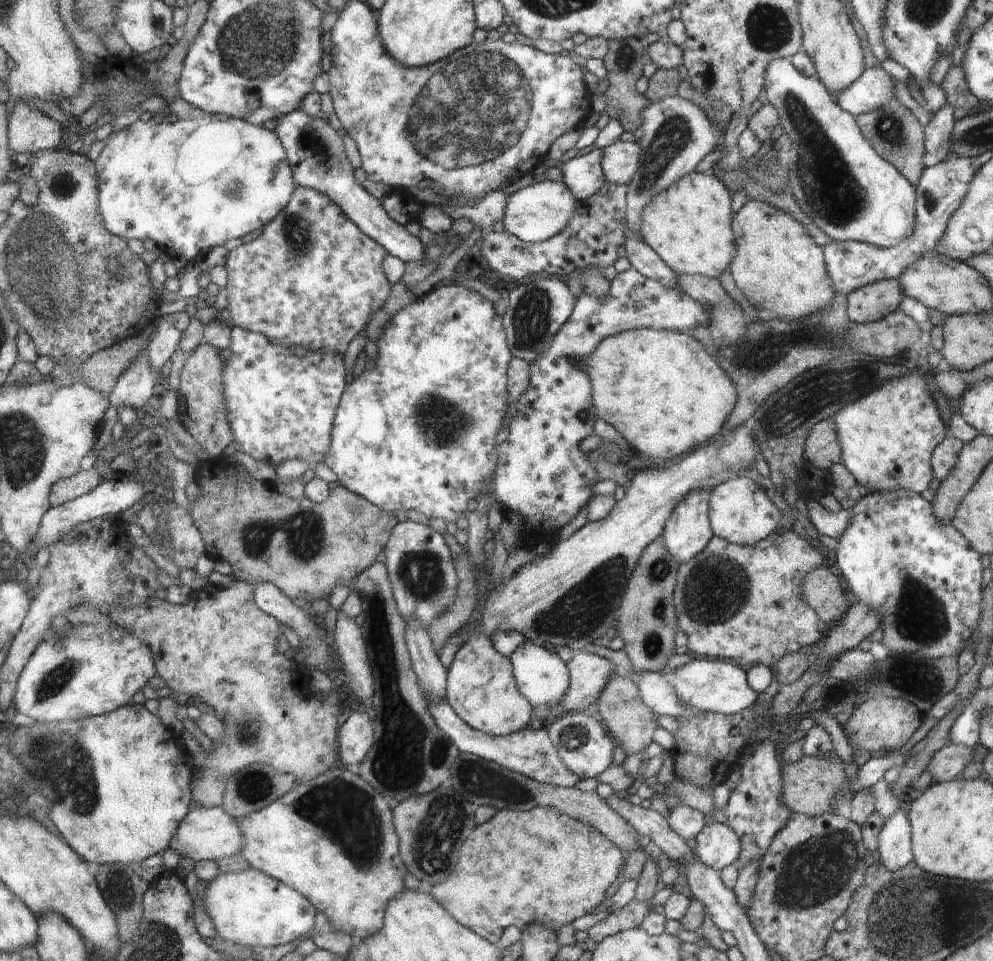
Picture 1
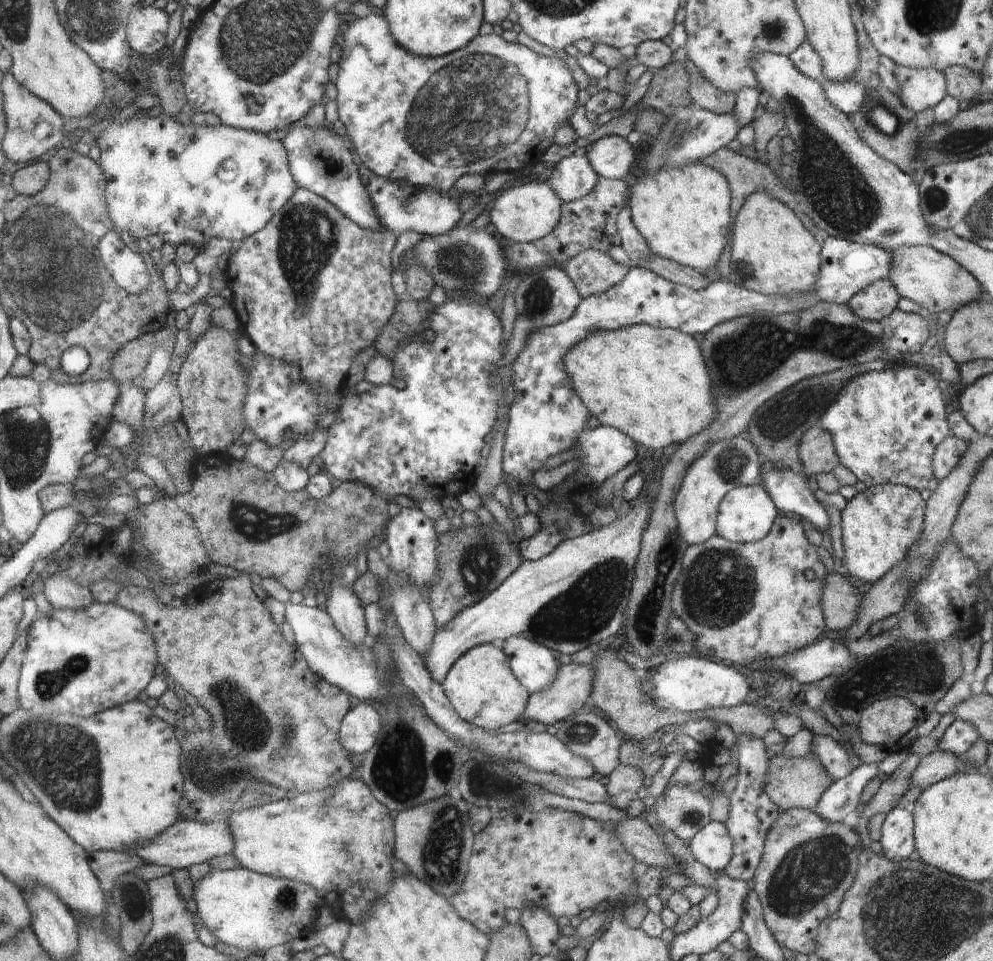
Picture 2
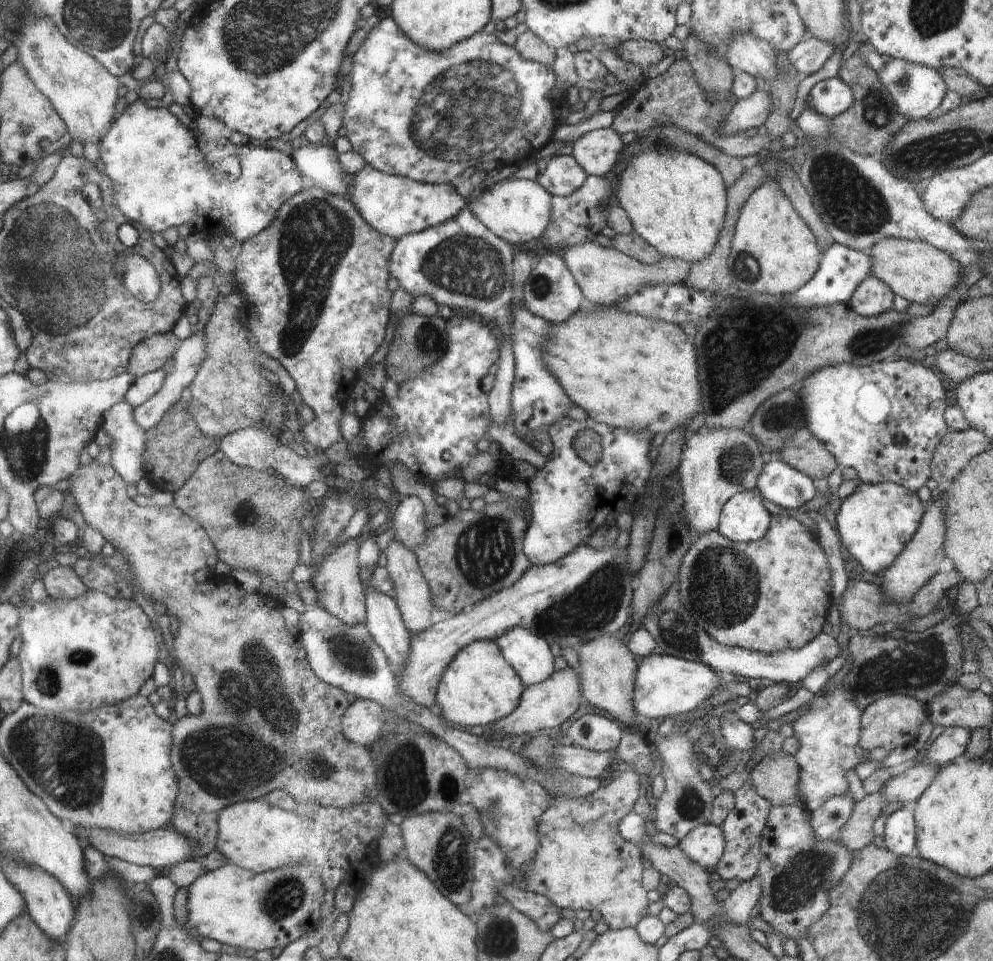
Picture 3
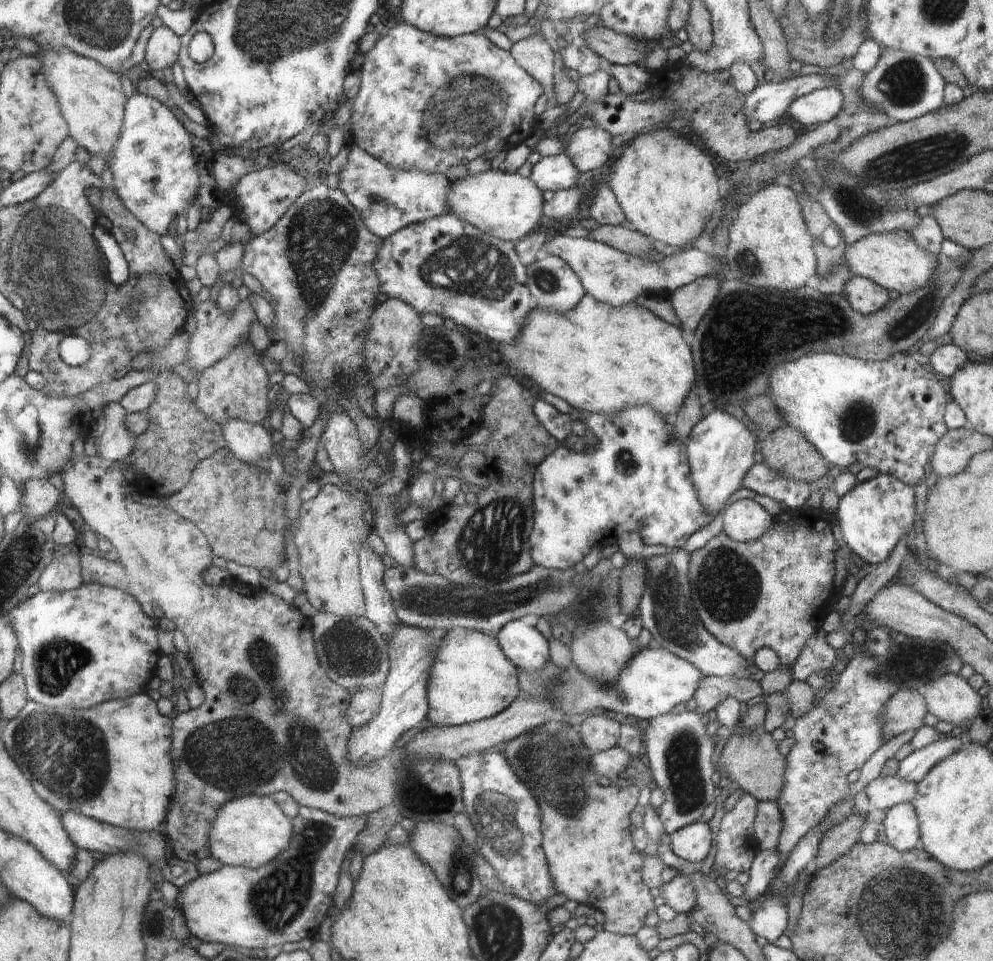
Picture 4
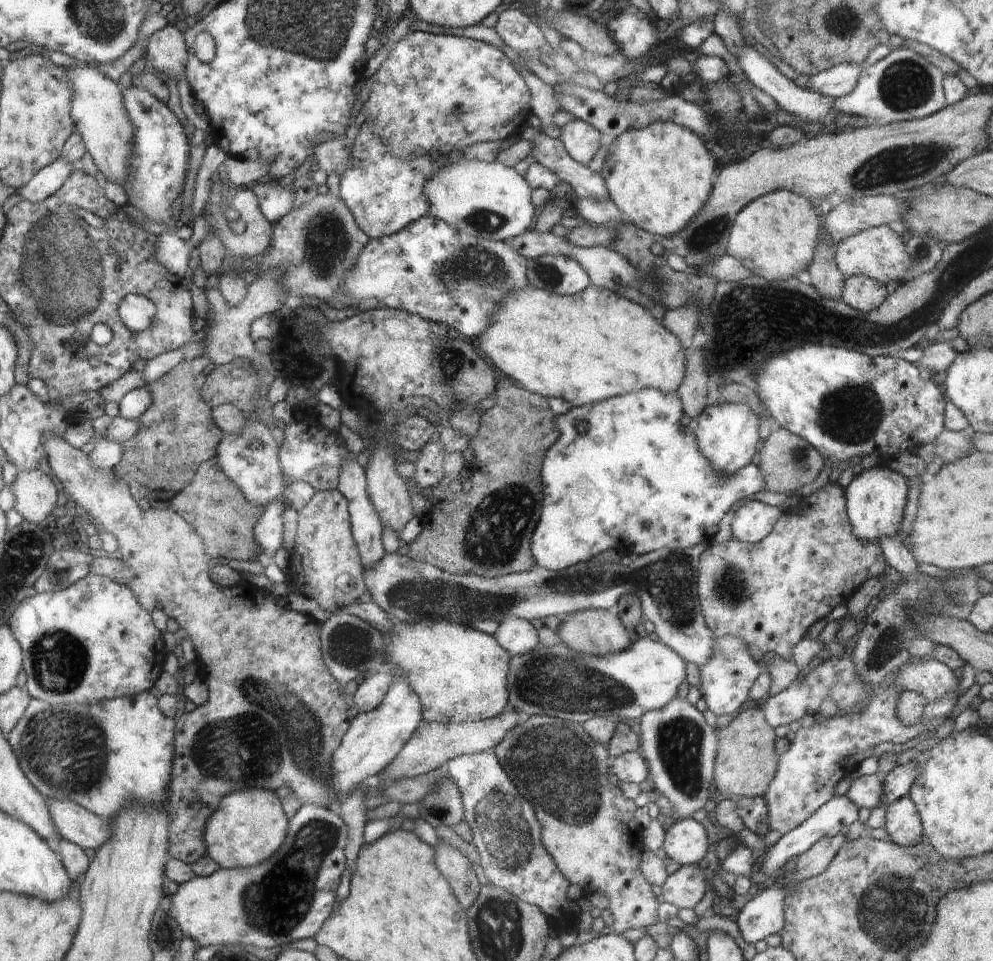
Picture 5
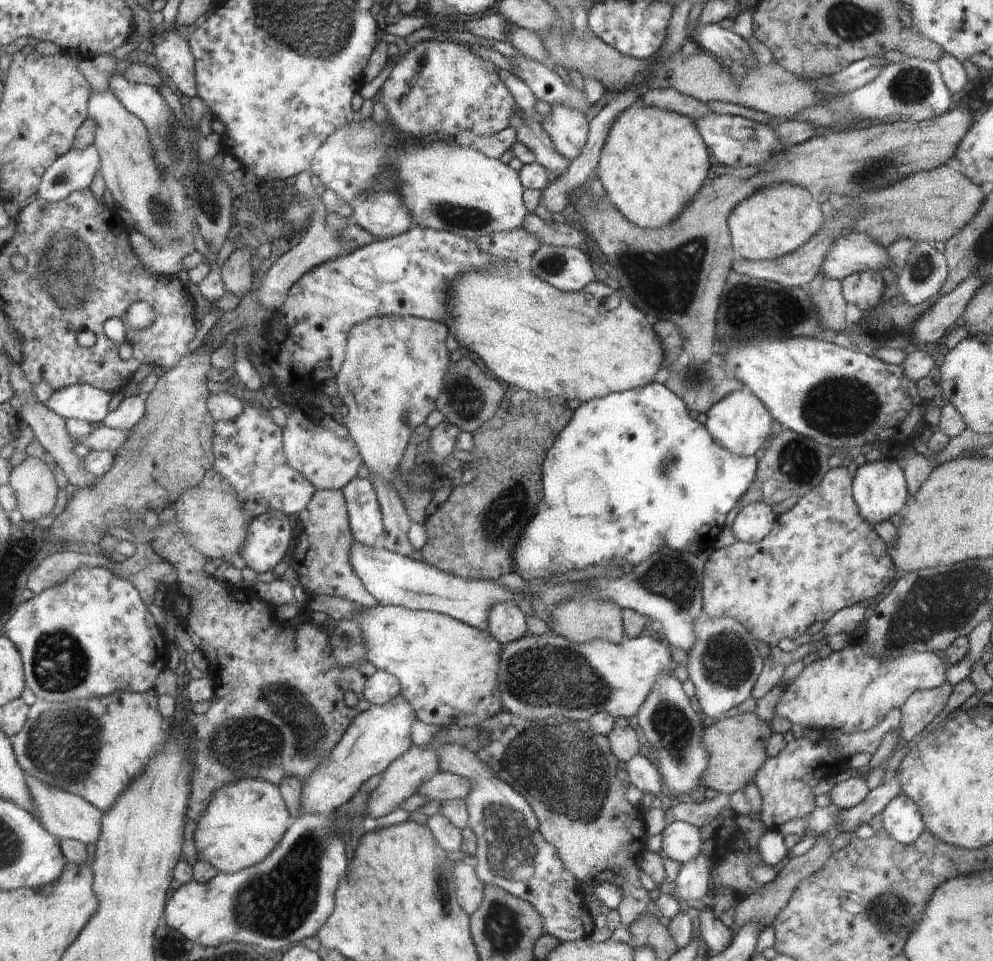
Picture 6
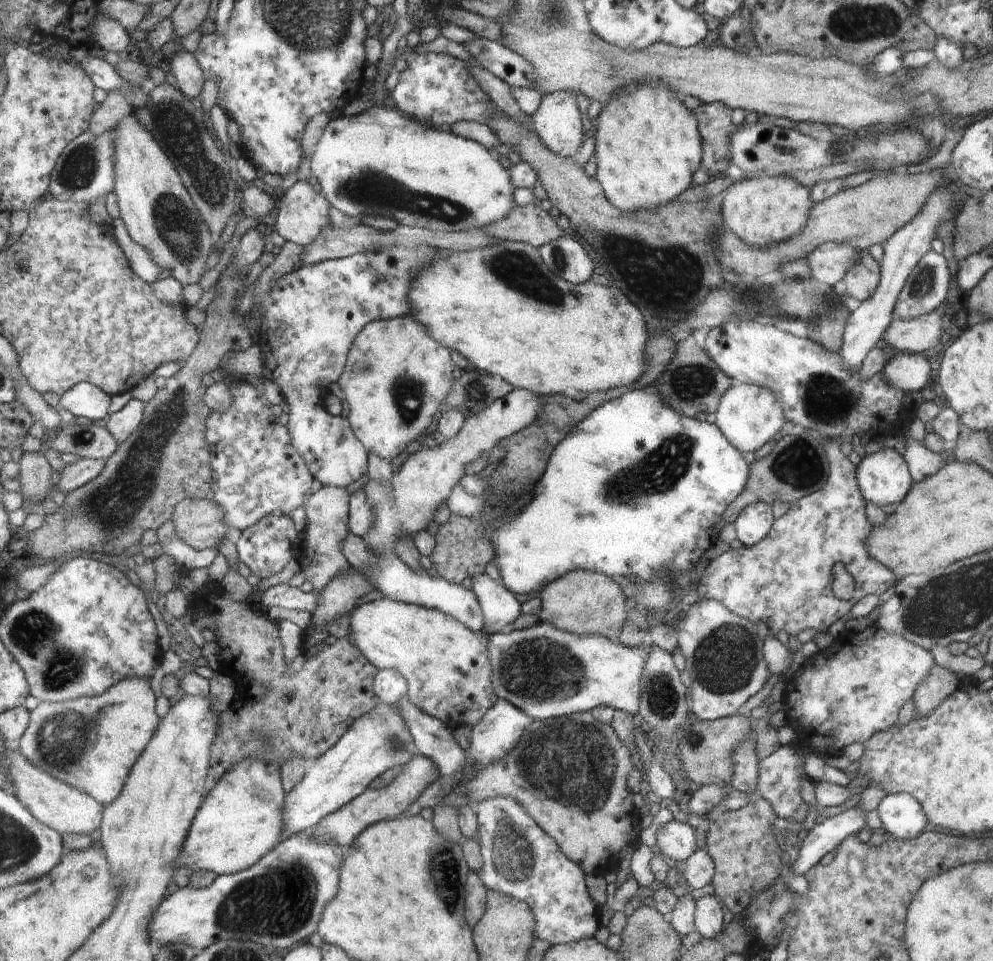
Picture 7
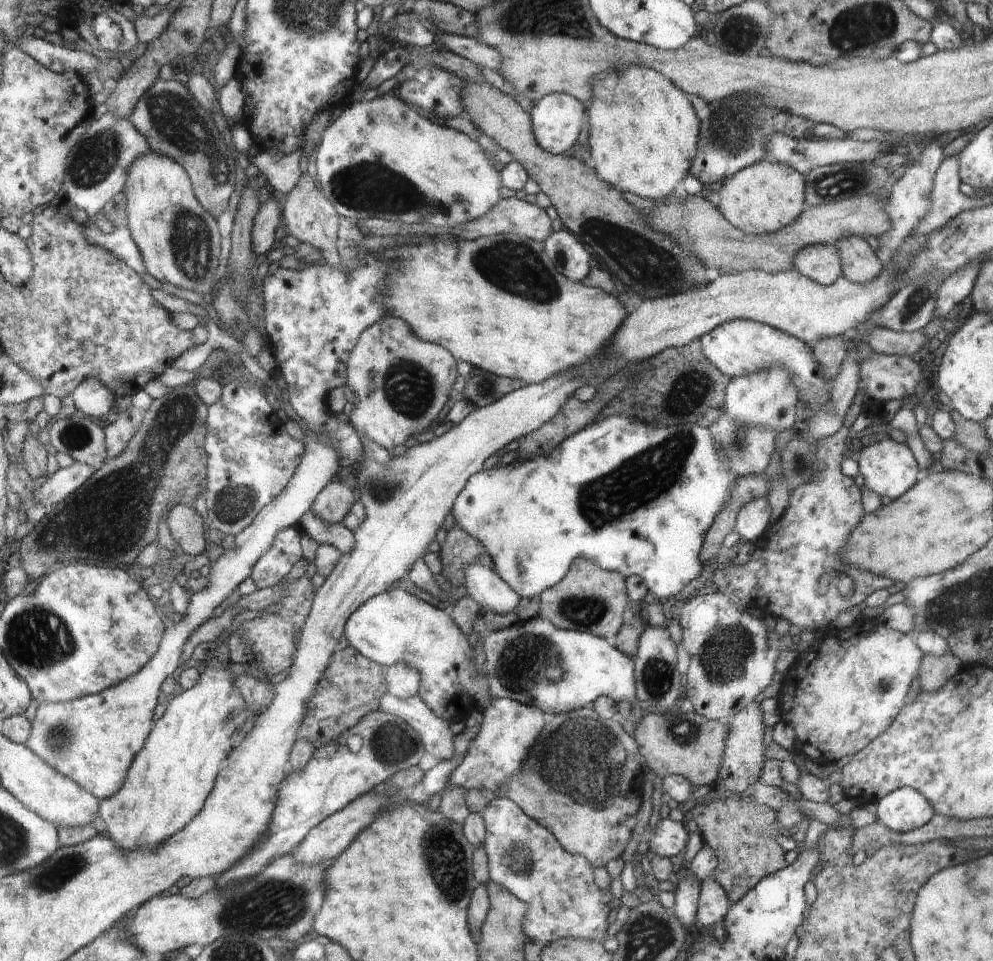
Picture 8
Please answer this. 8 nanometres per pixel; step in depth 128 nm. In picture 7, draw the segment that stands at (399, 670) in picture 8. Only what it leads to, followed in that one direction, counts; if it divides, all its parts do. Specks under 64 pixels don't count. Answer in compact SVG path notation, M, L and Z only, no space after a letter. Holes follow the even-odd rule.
M380 669L373 682L373 691L382 702L393 705L409 694L409 680L396 669Z

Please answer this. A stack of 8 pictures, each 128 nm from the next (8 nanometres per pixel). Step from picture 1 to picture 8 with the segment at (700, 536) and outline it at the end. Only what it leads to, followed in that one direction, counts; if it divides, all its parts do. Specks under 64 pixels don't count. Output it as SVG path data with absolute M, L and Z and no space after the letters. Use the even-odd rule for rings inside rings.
M780 365L778 368L760 369L758 372L734 377L727 386L724 412L747 425L766 427L778 432L800 426L799 392L786 367Z

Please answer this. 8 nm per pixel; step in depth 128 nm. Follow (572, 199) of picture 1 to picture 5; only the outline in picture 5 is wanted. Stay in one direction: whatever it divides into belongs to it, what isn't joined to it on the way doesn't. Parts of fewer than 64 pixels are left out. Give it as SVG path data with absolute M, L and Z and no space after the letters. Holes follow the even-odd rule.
M478 159L446 162L424 181L423 198L430 207L427 216L442 219L451 227L478 238L509 241L532 228L535 217L530 183L514 167Z

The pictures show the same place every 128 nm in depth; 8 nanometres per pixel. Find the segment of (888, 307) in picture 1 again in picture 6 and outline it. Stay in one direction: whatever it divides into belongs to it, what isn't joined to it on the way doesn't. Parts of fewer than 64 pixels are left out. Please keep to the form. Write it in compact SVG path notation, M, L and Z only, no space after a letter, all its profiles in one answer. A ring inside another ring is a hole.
M867 270L849 274L841 281L841 291L846 302L858 306L862 311L870 311L884 298L886 284L880 271Z

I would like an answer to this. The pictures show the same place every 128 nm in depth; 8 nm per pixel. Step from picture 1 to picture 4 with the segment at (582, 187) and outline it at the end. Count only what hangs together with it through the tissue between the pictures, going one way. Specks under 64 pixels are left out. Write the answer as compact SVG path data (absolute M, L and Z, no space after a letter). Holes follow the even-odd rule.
M564 155L542 157L534 164L530 178L543 191L559 191L577 186L581 172Z

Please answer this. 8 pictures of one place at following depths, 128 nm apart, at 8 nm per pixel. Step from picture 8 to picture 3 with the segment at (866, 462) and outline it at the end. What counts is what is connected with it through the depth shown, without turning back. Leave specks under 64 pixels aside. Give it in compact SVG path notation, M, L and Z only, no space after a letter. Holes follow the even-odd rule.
M892 482L880 484L862 483L854 493L844 499L837 513L837 531L843 551L856 558L866 571L878 572L894 562L894 556L902 551L902 546L912 539L918 528L924 506L908 487Z

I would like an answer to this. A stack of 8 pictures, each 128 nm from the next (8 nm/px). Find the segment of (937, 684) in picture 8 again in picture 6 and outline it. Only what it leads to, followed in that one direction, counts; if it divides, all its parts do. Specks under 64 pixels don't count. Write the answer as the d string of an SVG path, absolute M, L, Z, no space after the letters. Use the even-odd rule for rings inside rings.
M946 680L940 686L917 690L910 696L905 705L900 708L902 717L901 742L910 742L944 710L944 706L952 694L953 685Z

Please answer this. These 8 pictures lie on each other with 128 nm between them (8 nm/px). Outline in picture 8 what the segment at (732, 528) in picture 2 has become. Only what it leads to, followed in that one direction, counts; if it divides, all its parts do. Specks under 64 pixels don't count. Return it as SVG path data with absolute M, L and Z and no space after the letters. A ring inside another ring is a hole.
M755 497L737 514L735 531L740 534L742 540L756 542L758 537L763 536L768 524L770 524L770 504L766 497Z

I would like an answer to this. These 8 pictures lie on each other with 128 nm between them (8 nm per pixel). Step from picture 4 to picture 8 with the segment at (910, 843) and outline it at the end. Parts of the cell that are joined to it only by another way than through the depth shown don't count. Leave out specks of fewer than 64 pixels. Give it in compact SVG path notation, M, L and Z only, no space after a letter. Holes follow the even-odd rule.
M910 787L893 790L876 803L877 820L899 833L920 829L936 816L929 799Z

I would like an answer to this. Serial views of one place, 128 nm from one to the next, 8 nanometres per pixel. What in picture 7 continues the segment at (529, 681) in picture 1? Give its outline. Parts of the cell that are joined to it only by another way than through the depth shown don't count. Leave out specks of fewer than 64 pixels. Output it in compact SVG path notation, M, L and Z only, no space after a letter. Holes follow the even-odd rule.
M481 574L473 578L472 590L481 608L484 626L491 634L507 631L506 626L520 616L521 602L500 580Z

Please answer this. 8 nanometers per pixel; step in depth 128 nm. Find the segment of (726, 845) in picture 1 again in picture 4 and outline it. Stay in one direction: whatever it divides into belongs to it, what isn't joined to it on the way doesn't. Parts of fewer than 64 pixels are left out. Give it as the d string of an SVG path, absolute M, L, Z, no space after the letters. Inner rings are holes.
M695 822L673 832L670 837L670 848L678 858L691 863L700 863L710 852L712 832L708 824Z

